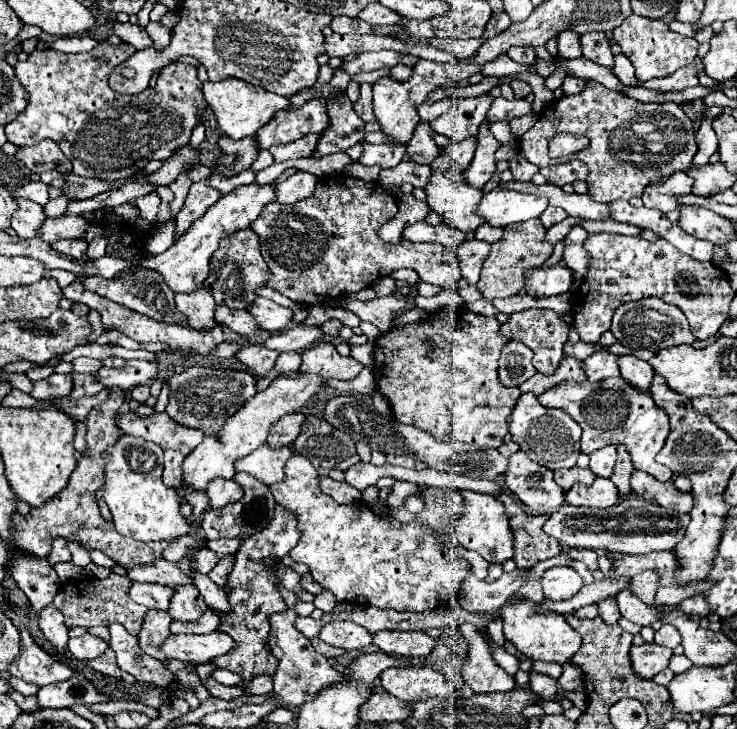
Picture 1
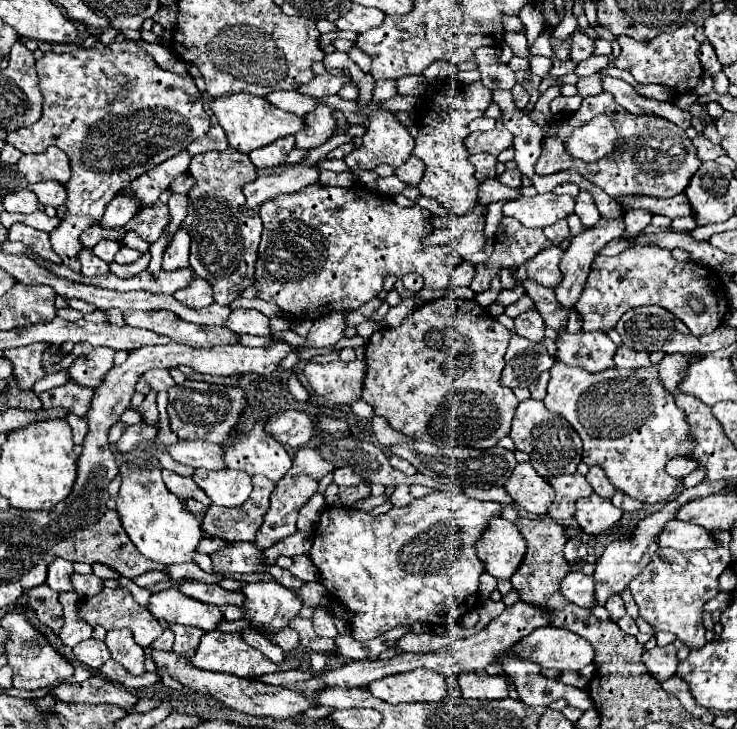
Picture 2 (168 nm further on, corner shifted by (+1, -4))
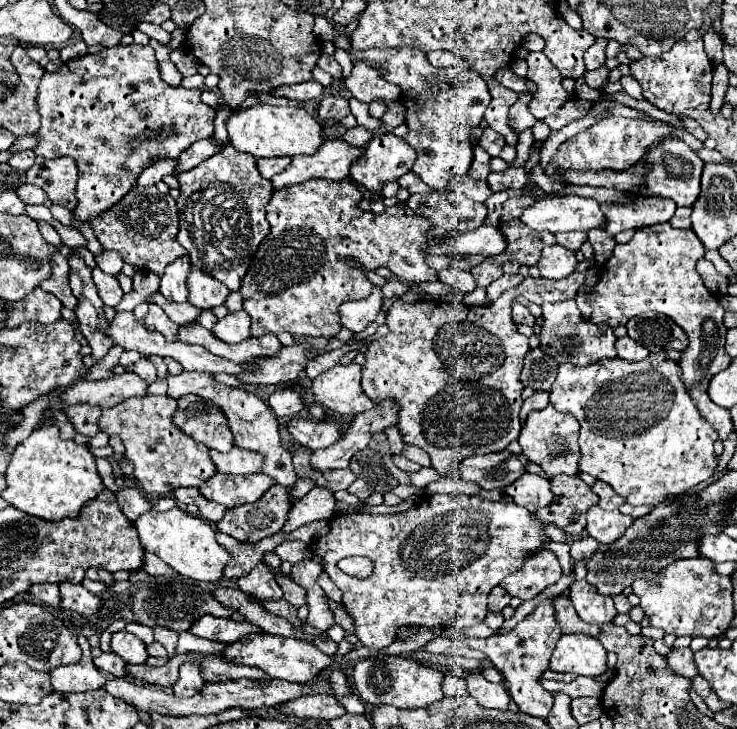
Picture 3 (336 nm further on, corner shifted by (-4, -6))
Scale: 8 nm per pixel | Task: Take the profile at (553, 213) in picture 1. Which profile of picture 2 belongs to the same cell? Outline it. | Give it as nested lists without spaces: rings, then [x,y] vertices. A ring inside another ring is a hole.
[[[567,220],[555,222],[555,226],[545,226],[545,228],[543,228],[543,234],[545,234],[555,246],[559,246],[565,238],[571,236],[571,234],[569,234],[569,226],[567,226]]]

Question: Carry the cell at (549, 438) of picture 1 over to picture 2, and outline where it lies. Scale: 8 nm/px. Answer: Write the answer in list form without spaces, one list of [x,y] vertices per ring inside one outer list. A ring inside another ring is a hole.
[[[523,400],[517,406],[513,428],[509,432],[517,450],[523,450],[531,456],[531,464],[539,476],[549,478],[557,474],[575,474],[577,464],[581,462],[581,438],[571,428],[571,424],[553,412],[547,412],[541,400]]]

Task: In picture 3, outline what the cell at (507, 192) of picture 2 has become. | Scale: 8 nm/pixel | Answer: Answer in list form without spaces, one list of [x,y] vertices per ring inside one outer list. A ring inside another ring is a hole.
[[[468,174],[456,176],[456,178],[450,182],[450,188],[452,188],[454,192],[458,192],[458,194],[470,198],[470,200],[474,200],[474,202],[486,202],[488,196],[492,194],[492,190],[488,188],[486,180],[476,180],[476,178],[468,176]]]

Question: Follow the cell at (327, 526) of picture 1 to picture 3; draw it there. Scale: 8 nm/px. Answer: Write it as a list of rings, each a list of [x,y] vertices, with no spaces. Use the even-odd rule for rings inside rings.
[[[430,494],[406,512],[334,516],[330,532],[310,544],[310,550],[322,558],[326,574],[342,590],[344,608],[354,618],[358,640],[378,650],[394,642],[400,626],[454,626],[462,630],[484,622],[490,590],[510,576],[510,572],[520,570],[528,556],[544,550],[546,542],[550,542],[550,538],[542,524],[514,502],[490,502],[480,496],[464,494]],[[346,556],[370,558],[374,564],[372,576],[360,580],[344,574],[338,562]]]

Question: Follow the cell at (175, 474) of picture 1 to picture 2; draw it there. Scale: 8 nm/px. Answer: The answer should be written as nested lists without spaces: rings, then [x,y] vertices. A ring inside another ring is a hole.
[[[163,470],[163,482],[165,486],[179,498],[179,500],[199,500],[203,506],[211,506],[211,500],[207,498],[207,494],[193,482],[193,478],[185,478],[179,476],[171,470]]]

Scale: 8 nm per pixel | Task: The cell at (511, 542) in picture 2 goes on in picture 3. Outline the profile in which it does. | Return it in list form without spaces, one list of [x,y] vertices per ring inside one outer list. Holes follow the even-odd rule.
[[[540,550],[532,554],[518,572],[510,574],[502,582],[502,588],[510,596],[520,598],[524,602],[524,600],[536,598],[544,588],[558,582],[560,576],[562,576],[562,568],[554,552]]]

